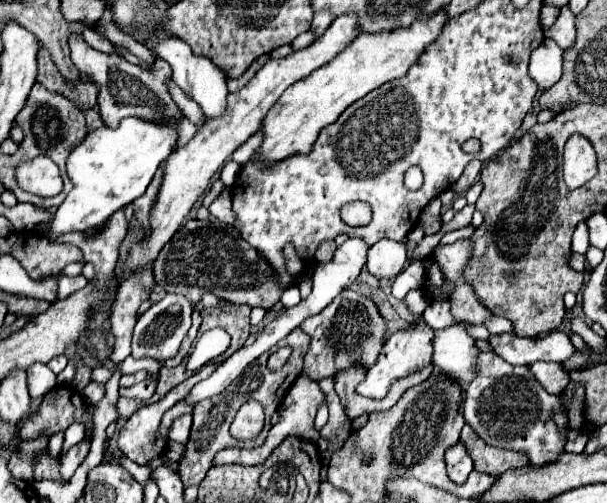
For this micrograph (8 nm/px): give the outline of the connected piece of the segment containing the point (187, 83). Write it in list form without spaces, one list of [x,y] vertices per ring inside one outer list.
[[[167,37],[159,43],[155,43],[151,47],[153,57],[155,59],[163,59],[171,65],[173,71],[173,81],[185,91],[191,93],[191,97],[201,105],[205,117],[219,117],[225,111],[227,105],[227,77],[225,73],[221,73],[221,69],[217,69],[217,65],[213,65],[213,61],[209,61],[207,57],[197,57],[191,53],[189,45],[177,37]]]

